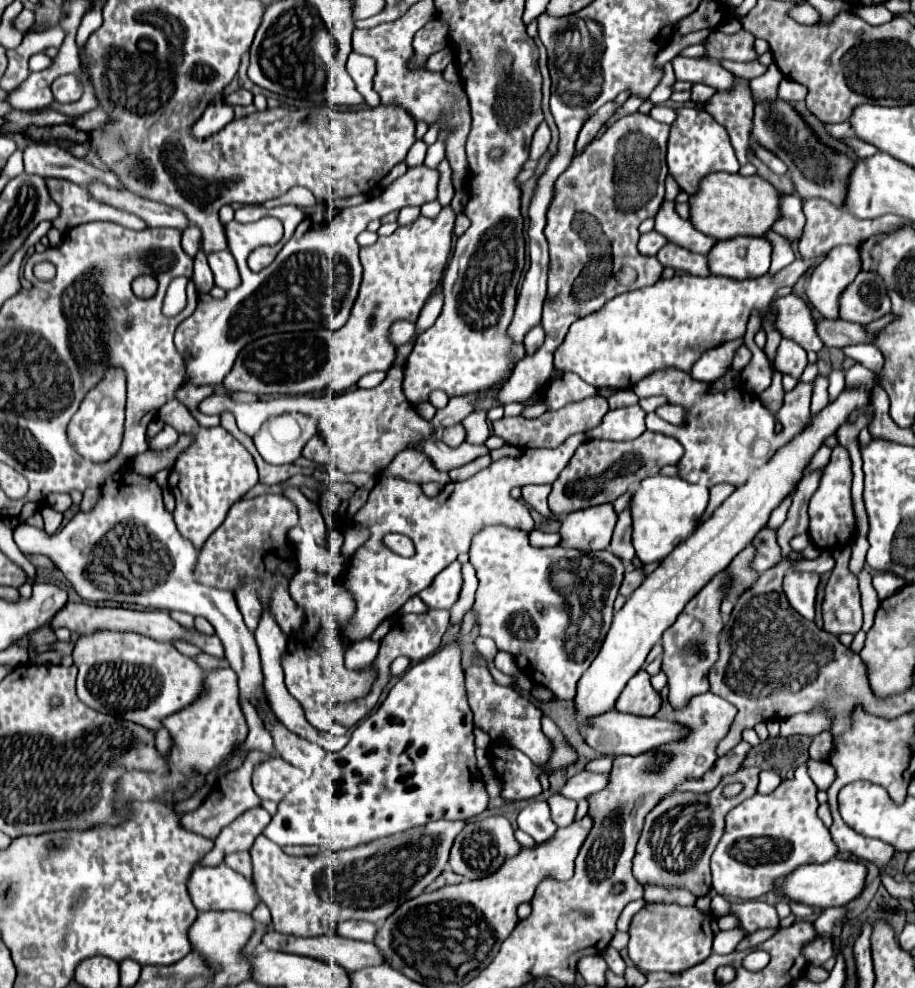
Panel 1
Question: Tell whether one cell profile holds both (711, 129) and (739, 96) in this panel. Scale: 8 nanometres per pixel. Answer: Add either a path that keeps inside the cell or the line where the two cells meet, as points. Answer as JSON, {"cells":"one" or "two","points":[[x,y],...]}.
{"cells":"two","points":[[703,106],[727,130],[740,167]]}

